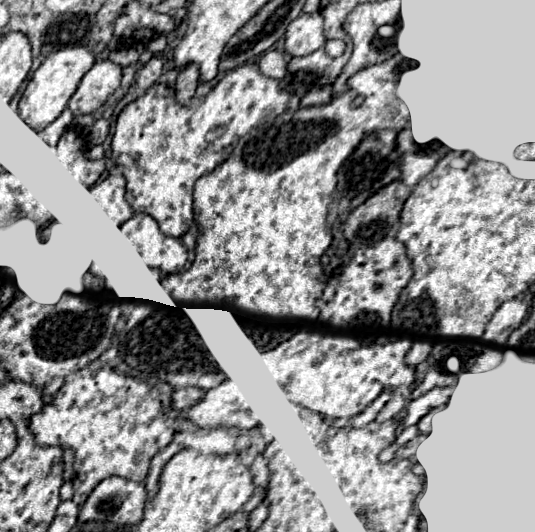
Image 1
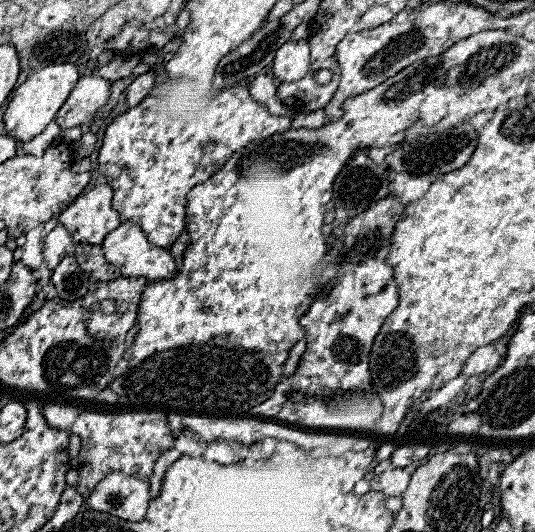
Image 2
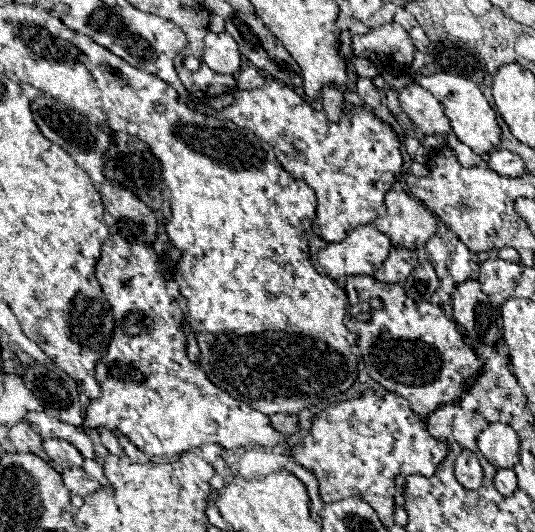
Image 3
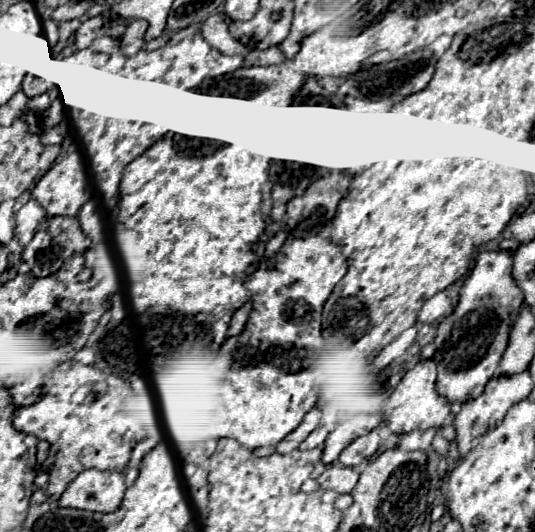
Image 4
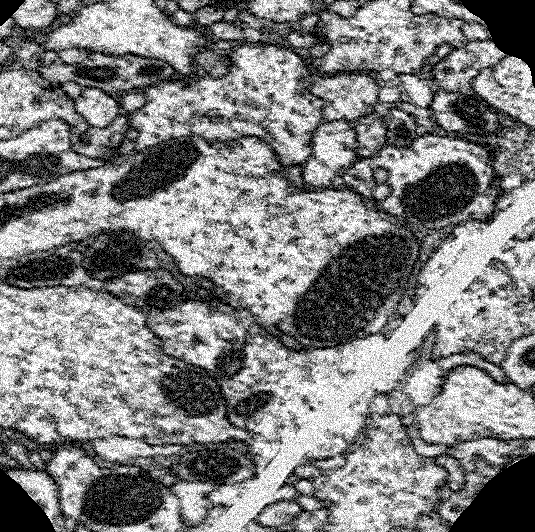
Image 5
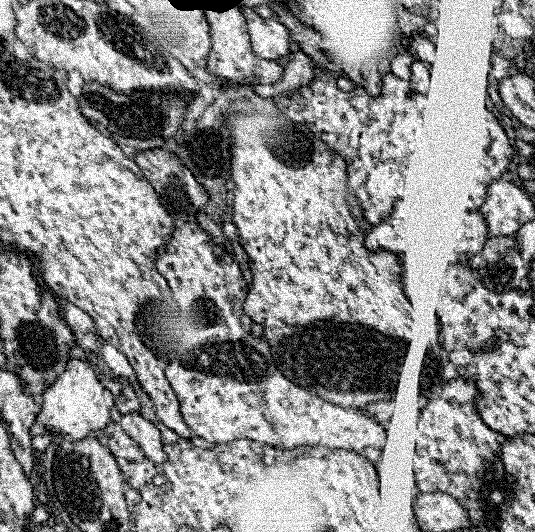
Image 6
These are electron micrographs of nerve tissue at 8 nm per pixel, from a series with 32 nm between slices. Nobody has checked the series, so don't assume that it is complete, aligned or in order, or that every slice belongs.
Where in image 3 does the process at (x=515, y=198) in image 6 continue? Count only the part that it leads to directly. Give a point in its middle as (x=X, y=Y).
(x=409, y=225)

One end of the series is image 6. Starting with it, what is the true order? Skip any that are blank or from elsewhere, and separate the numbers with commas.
6, 4, 2, 1, 3, 5

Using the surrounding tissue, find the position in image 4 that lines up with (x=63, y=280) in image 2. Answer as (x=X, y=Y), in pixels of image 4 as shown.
(x=35, y=256)

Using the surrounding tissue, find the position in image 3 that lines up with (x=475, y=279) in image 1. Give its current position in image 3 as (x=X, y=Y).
(x=35, y=281)

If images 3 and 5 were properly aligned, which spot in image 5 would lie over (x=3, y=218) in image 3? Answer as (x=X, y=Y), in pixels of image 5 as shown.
(x=52, y=373)

